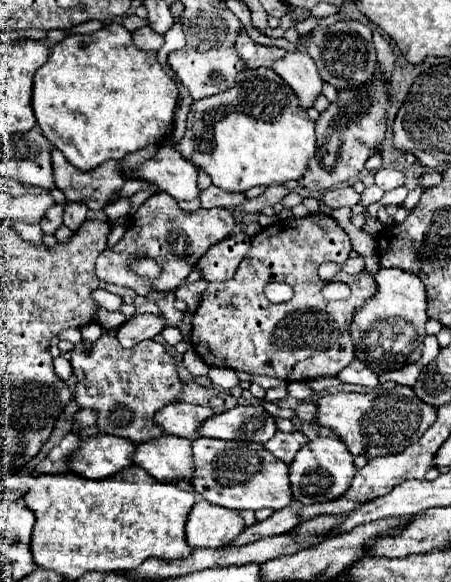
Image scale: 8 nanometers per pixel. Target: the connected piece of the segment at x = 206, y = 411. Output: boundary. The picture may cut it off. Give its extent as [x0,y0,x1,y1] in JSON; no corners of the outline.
[156,402,214,440]

